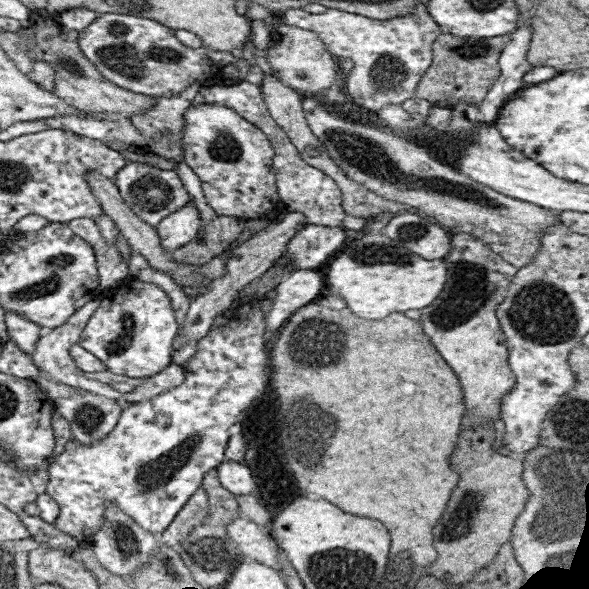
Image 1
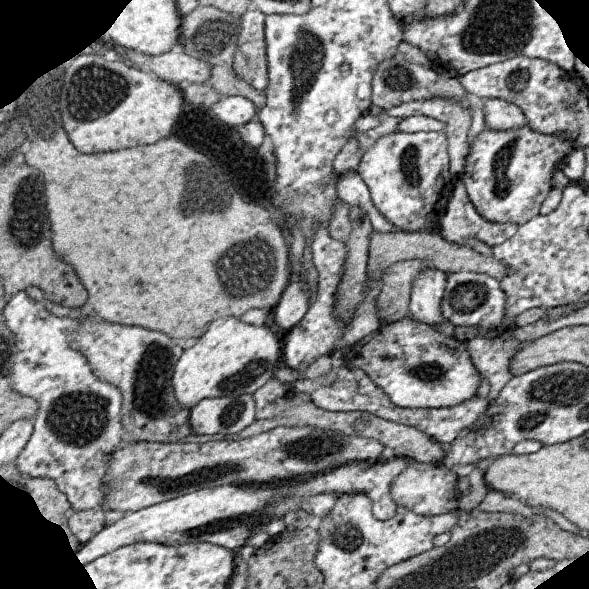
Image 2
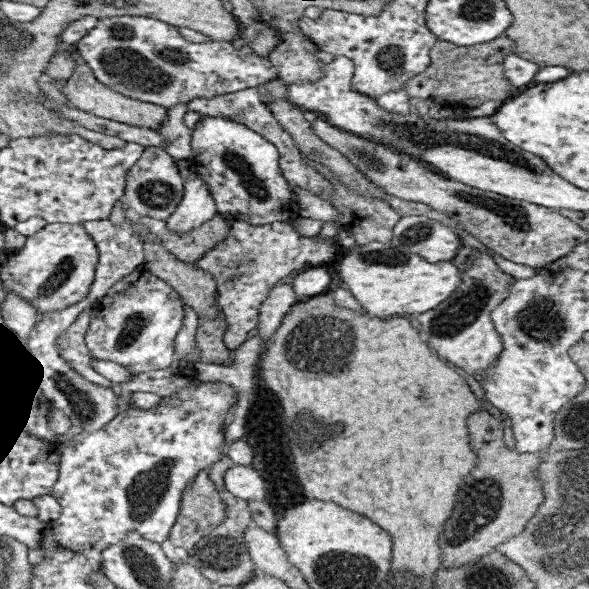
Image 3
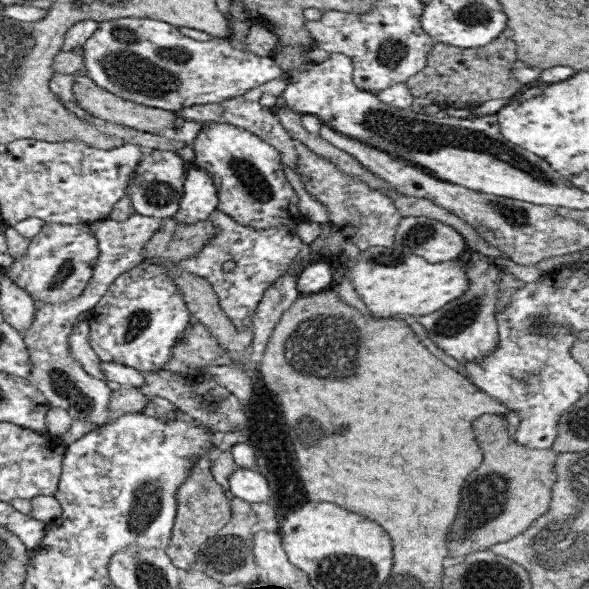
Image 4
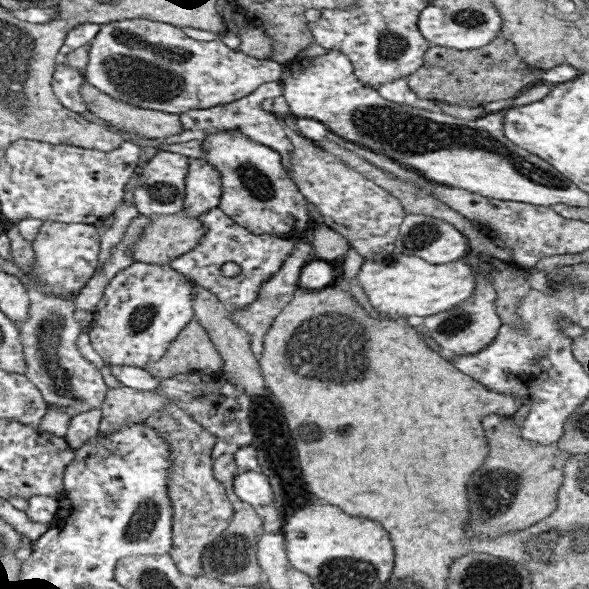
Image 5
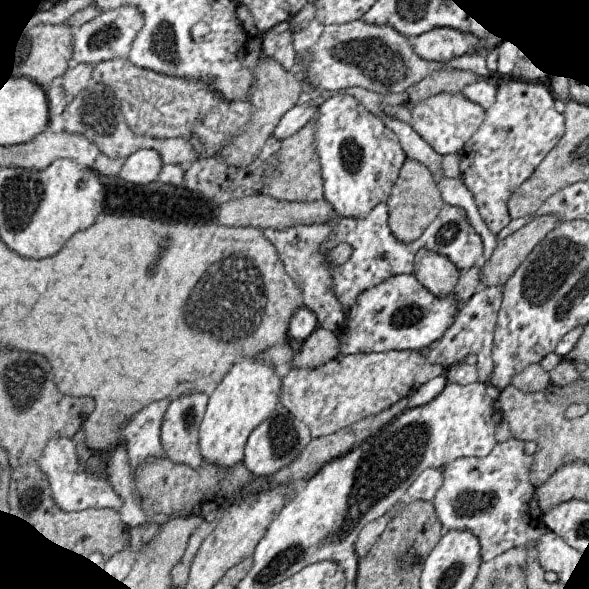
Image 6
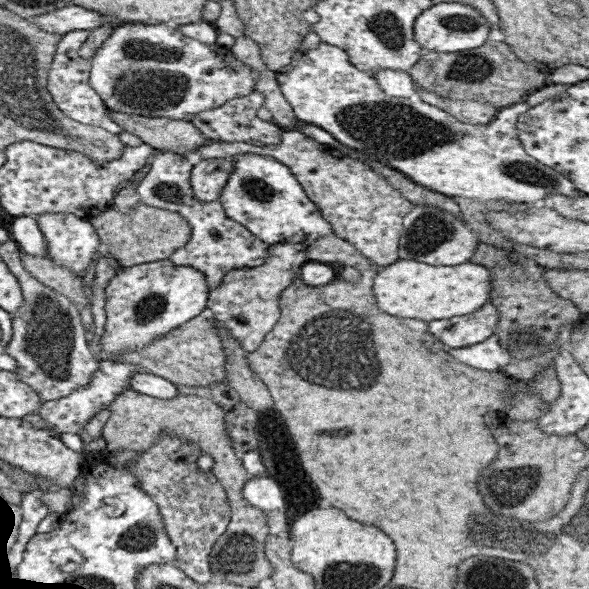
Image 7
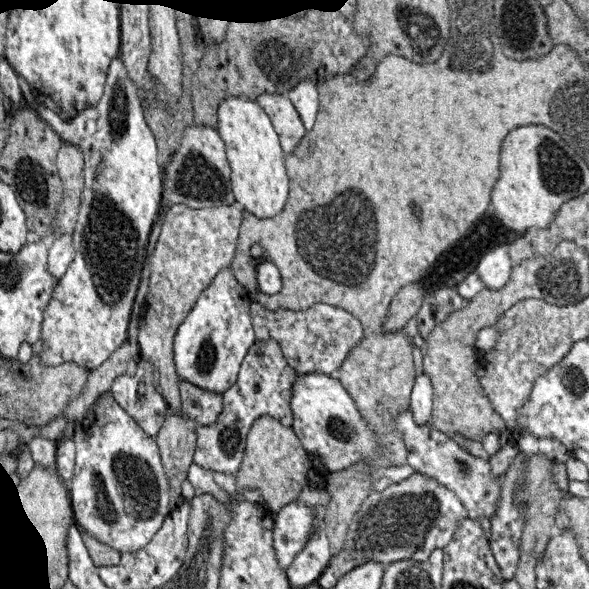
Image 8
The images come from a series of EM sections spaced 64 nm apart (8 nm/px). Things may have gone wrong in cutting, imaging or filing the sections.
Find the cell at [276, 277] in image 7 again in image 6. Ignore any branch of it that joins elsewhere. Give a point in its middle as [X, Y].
[297, 248]

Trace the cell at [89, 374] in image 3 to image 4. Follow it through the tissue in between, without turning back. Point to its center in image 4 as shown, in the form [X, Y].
[79, 346]

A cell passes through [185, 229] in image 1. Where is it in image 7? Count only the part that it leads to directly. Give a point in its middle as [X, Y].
[209, 178]

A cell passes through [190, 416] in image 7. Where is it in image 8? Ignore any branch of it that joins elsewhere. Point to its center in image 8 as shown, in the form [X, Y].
[461, 405]

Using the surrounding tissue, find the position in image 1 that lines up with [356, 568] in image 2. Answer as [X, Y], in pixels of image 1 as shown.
[400, 35]

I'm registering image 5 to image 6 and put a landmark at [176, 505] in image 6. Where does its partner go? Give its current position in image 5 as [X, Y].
[536, 294]

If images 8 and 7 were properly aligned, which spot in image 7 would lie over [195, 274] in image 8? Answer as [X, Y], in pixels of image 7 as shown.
[340, 204]

